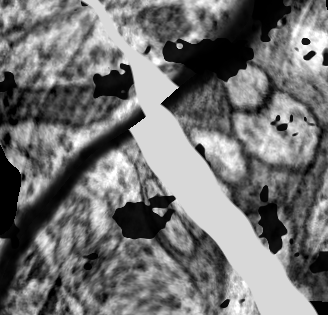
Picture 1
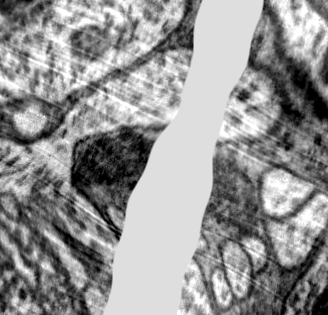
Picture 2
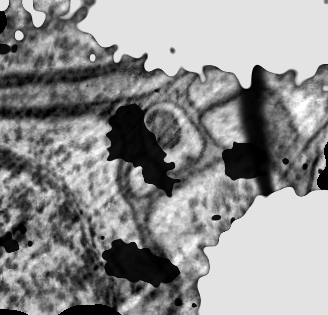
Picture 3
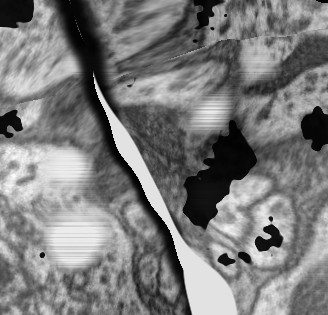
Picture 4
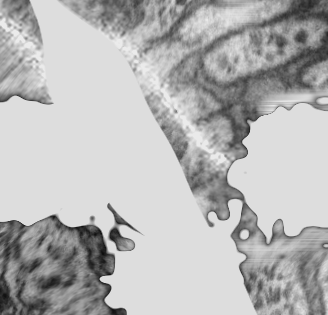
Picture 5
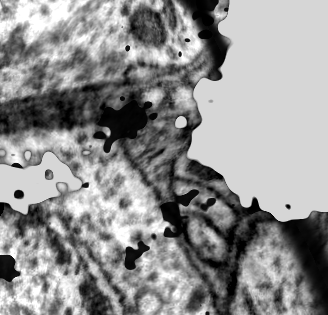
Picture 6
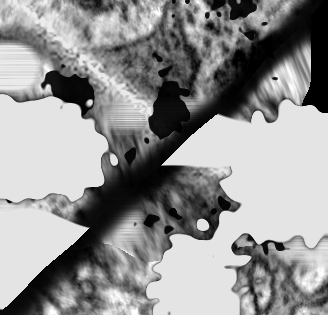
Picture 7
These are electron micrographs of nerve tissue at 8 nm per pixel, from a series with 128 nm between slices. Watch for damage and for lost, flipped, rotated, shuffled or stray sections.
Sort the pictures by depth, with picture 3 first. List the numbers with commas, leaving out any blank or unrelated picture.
3, 5, 6, 1, 2, 4, 7

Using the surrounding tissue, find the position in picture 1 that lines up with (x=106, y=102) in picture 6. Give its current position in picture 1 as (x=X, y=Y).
(x=116, y=105)

